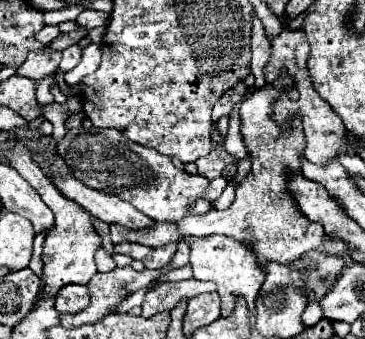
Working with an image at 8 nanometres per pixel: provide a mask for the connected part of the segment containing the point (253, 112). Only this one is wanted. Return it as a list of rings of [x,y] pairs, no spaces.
[[[282,74],[272,86],[256,88],[246,96],[240,104],[240,134],[244,140],[244,146],[248,150],[248,158],[252,162],[250,174],[238,184],[236,188],[236,200],[226,210],[210,210],[204,216],[186,216],[178,224],[156,224],[152,230],[146,232],[130,232],[117,224],[109,226],[109,234],[113,244],[123,242],[140,242],[146,246],[164,246],[170,242],[182,240],[186,234],[204,236],[204,234],[226,234],[236,240],[248,242],[250,250],[256,254],[258,266],[264,268],[266,262],[278,262],[278,264],[292,264],[298,258],[302,258],[308,250],[318,250],[320,242],[324,238],[324,230],[320,224],[310,222],[300,206],[296,204],[294,196],[288,192],[288,180],[292,174],[300,174],[300,158],[304,156],[304,134],[300,132],[300,122],[296,120],[290,130],[280,130],[270,114],[272,114],[272,102],[280,96],[282,90],[292,86],[292,80]]]

